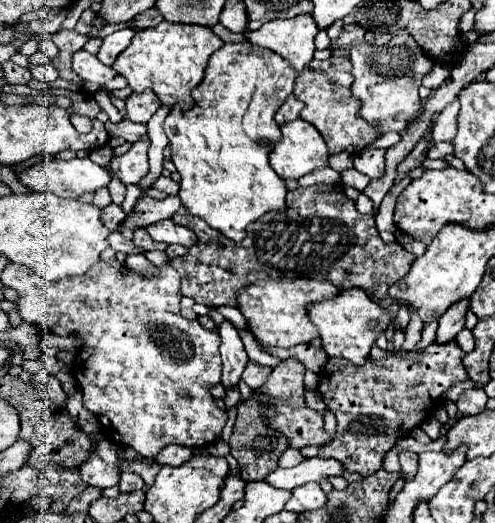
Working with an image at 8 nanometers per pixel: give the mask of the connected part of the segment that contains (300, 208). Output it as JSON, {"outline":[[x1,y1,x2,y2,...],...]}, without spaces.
{"outline":[[317,184,309,188,297,188,287,194,287,210,269,212,249,226,245,240,229,242,217,234,201,218,185,214,181,208,173,220,193,228,199,242,189,248,181,258,173,258,171,266,181,274,183,296,193,298,207,308,239,306,239,290,255,284,257,280,281,280,281,278,325,278,343,288,361,288,379,306,399,306,396,319,389,325,385,336,392,340,396,326,409,322,409,310,401,300,389,296,389,286,405,276,413,264,413,256,399,244,385,244,375,226,373,214,361,214,355,202,349,200,341,186]]}

